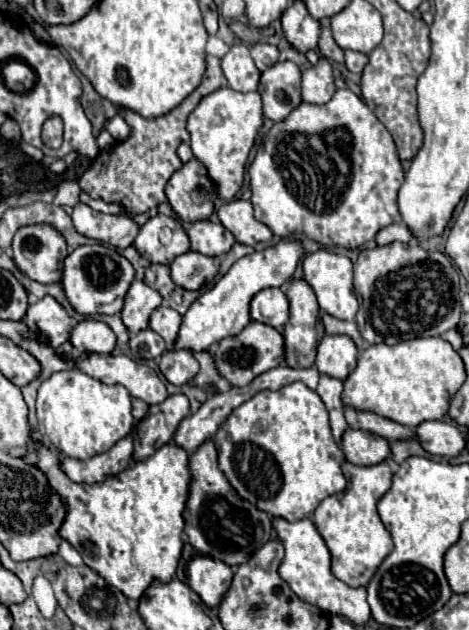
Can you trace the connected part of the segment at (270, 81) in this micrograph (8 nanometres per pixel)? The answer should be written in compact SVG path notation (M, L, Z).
M292 61L276 63L260 77L264 115L272 121L284 121L300 103L300 69Z

